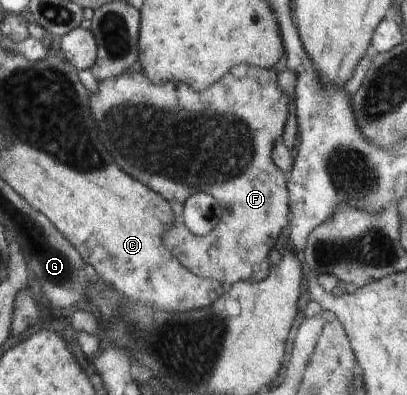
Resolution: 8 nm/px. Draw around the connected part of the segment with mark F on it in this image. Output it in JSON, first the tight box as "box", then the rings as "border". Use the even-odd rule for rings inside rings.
{"box":[88,64,290,289],"border":[[[238,64],[207,90],[197,92],[181,82],[153,84],[136,67],[117,77],[99,80],[96,92],[88,93],[89,110],[97,126],[99,140],[105,145],[105,150],[111,153],[115,164],[131,178],[163,196],[171,206],[175,228],[163,234],[163,244],[167,250],[193,274],[222,283],[226,289],[235,282],[259,282],[267,278],[271,266],[269,252],[281,230],[287,226],[290,213],[287,174],[275,166],[272,158],[273,144],[282,138],[287,116],[290,115],[287,94],[279,88],[275,70]],[[189,192],[211,194],[219,202],[222,211],[219,224],[205,240],[184,226],[181,212]]]}

